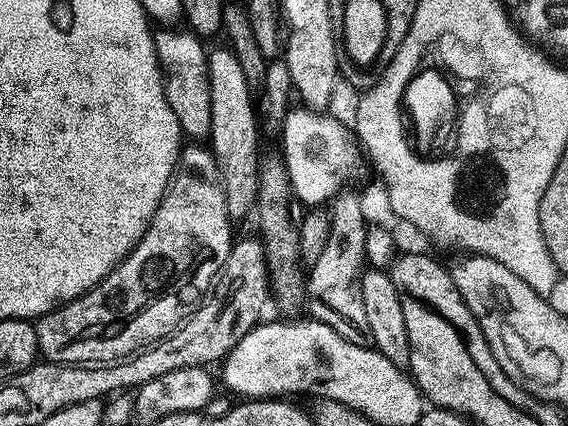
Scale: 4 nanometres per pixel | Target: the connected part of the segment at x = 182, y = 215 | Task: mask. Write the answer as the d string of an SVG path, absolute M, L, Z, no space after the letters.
M202 145L183 146L180 166L142 240L91 291L84 292L80 298L62 304L37 320L34 332L41 358L71 365L109 365L177 331L198 310L204 296L211 290L210 282L217 275L219 278L225 268L232 246L230 226L232 220L224 201L222 178L218 176L213 154Z

